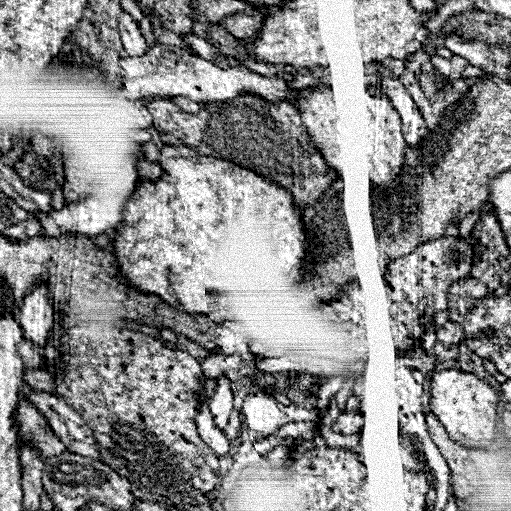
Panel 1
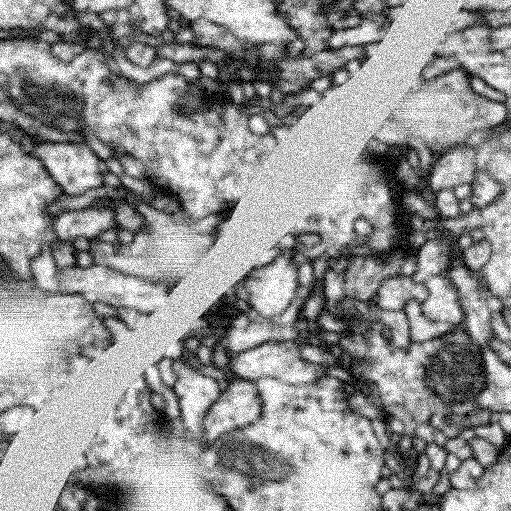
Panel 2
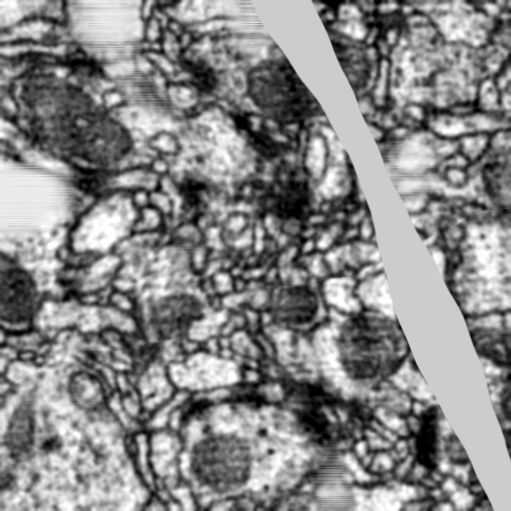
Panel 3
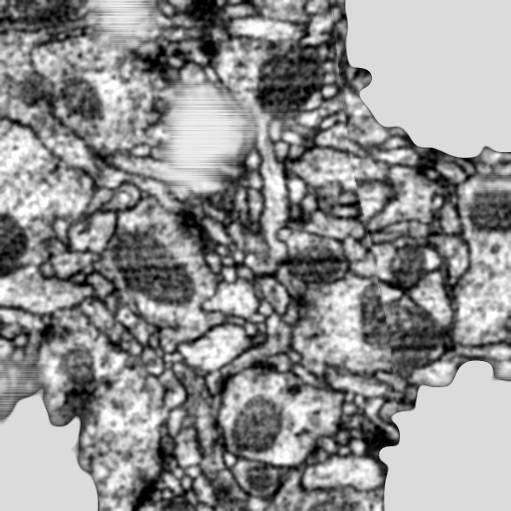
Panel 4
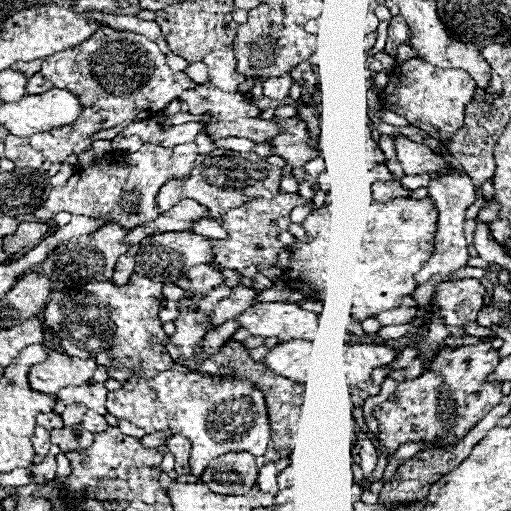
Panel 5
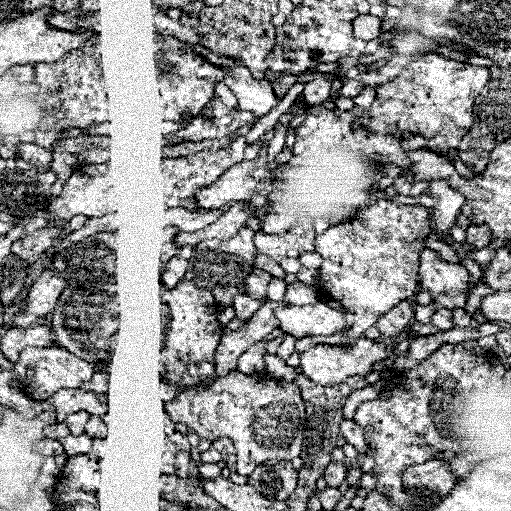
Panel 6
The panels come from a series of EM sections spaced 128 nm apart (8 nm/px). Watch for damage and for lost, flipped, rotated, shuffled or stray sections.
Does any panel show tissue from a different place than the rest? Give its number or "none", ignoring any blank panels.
1

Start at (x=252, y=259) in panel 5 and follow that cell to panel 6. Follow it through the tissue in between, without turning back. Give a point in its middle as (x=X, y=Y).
(x=301, y=239)

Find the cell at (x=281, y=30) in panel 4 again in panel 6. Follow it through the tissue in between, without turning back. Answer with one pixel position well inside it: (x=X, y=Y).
(x=318, y=31)

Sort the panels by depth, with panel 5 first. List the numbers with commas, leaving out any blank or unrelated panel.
5, 6, 4, 3, 2

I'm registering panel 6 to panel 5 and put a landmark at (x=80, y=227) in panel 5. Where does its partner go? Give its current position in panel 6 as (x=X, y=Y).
(x=94, y=229)

